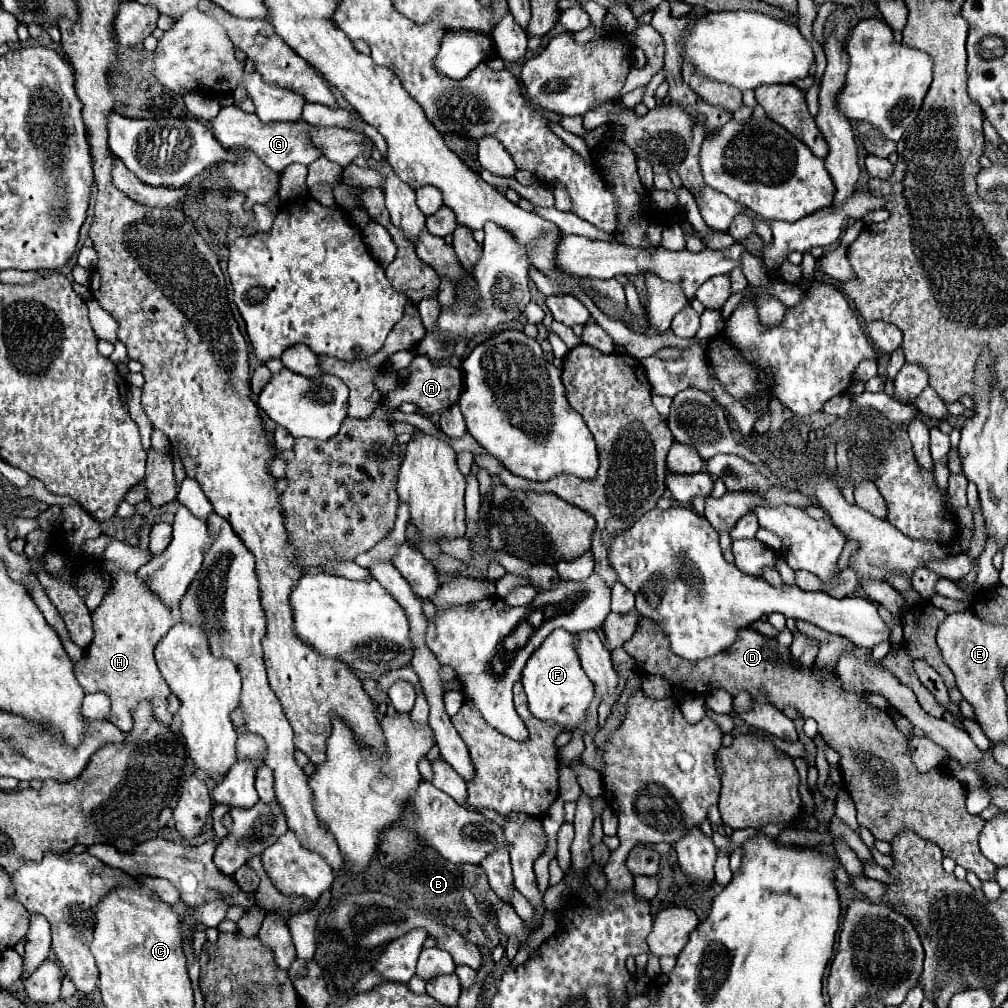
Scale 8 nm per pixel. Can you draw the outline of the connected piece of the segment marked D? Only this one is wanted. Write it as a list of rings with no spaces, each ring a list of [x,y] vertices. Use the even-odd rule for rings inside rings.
[[[644,618],[634,636],[624,642],[624,650],[636,660],[638,668],[644,668],[648,674],[664,676],[672,686],[684,682],[684,690],[692,694],[705,697],[705,694],[721,688],[732,696],[740,690],[746,690],[750,696],[762,692],[772,706],[780,710],[784,706],[794,706],[802,716],[814,718],[826,744],[842,756],[842,780],[854,798],[860,826],[866,826],[876,840],[884,842],[890,842],[902,828],[912,828],[922,838],[938,844],[944,856],[956,860],[962,868],[976,872],[980,880],[994,880],[996,866],[982,856],[978,848],[978,834],[984,820],[966,812],[966,790],[962,784],[952,780],[942,768],[934,768],[926,774],[916,772],[910,760],[908,742],[904,734],[896,730],[888,714],[868,704],[862,692],[856,692],[856,696],[844,696],[844,692],[836,688],[836,674],[824,680],[824,674],[814,668],[794,666],[788,648],[752,628],[742,628],[736,642],[724,652],[698,662],[686,662],[670,650],[662,626],[656,620]]]

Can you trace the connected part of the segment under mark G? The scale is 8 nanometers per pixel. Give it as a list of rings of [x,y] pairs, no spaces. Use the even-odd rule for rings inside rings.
[[[226,106],[212,120],[214,136],[224,148],[246,148],[254,152],[270,170],[284,172],[286,166],[300,162],[304,166],[312,164],[322,156],[322,150],[310,140],[312,126],[304,120],[298,122],[262,122],[256,114],[246,114],[238,106]]]

